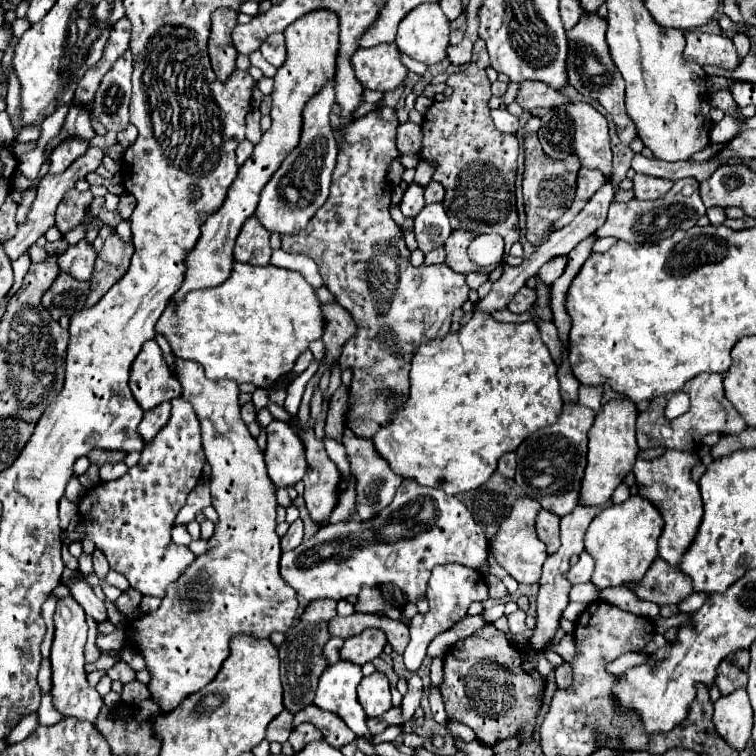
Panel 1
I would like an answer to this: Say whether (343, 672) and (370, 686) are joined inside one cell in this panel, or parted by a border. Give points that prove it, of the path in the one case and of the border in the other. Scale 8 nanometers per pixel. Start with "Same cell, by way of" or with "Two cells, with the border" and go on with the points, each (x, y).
Two cells, with the border (364, 676), (363, 680), (359, 683), (357, 695), (359, 703), (361, 704), (361, 707), (365, 710), (366, 716), (368, 718)

